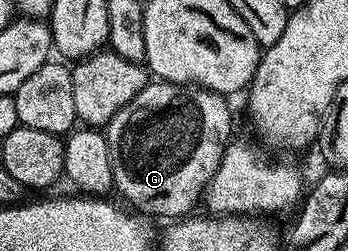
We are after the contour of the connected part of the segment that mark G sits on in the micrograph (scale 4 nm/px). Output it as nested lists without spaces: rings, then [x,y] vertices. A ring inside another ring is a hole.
[[[169,81],[147,83],[136,99],[128,102],[105,126],[114,189],[131,205],[131,210],[139,209],[134,211],[169,219],[182,219],[195,212],[194,204],[203,200],[210,181],[220,167],[222,154],[231,144],[230,128],[234,121],[230,118],[230,105],[226,101],[229,100],[223,94],[211,93],[206,89],[172,85]]]

